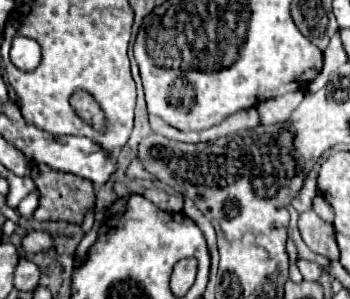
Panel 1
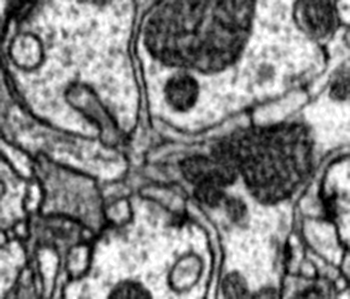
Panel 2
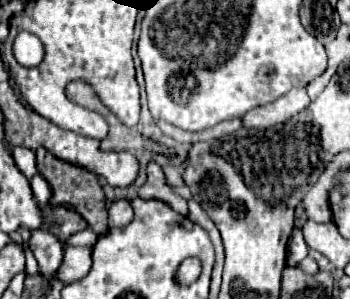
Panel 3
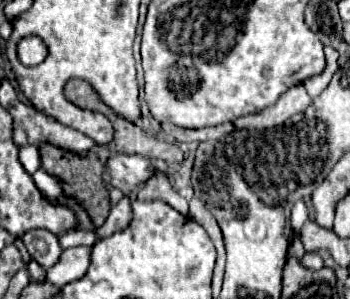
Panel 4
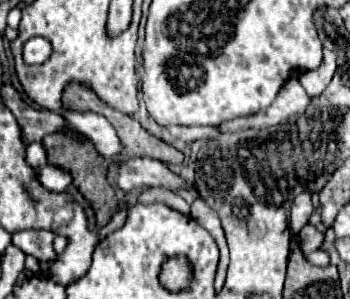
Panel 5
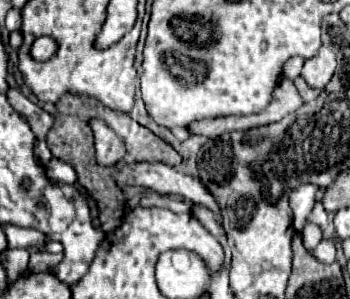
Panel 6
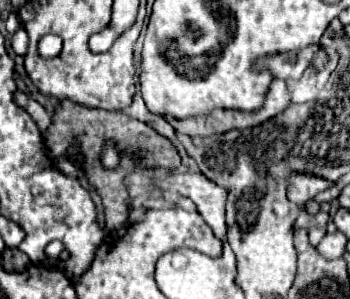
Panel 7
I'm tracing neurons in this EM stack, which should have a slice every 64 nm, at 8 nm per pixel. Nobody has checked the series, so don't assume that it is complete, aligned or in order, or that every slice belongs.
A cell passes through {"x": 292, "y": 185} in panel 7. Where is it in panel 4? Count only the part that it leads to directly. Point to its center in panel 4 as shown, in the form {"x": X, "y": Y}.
{"x": 299, "y": 215}

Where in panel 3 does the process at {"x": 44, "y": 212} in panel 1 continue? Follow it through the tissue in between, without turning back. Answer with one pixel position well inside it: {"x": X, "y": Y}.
{"x": 76, "y": 186}

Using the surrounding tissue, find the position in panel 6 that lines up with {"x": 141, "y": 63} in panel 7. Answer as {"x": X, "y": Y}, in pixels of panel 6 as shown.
{"x": 141, "y": 63}

